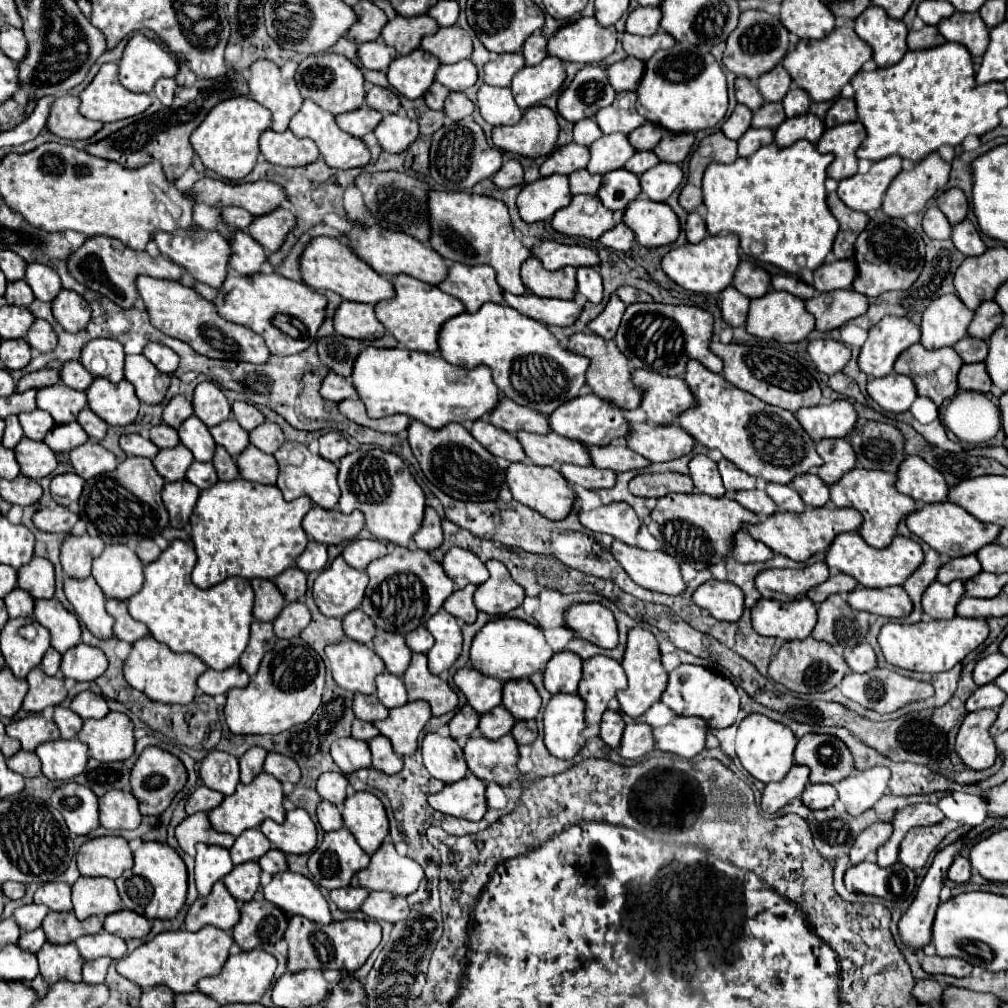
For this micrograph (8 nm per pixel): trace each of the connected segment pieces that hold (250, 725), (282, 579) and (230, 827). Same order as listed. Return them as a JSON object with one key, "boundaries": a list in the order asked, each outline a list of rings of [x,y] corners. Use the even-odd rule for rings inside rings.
{"boundaries":[[[[301,637],[277,639],[275,647],[265,653],[257,675],[245,689],[231,689],[225,703],[225,721],[237,735],[277,735],[293,725],[305,723],[321,705],[325,685],[323,659]]],[[[289,567],[287,571],[283,571],[279,577],[273,579],[273,583],[279,587],[279,591],[283,593],[285,601],[299,601],[305,597],[307,591],[307,577],[301,569],[297,567]]],[[[259,773],[249,785],[239,783],[237,791],[229,797],[223,799],[219,807],[209,811],[209,821],[215,831],[219,833],[229,833],[229,835],[241,835],[245,829],[259,827],[265,819],[273,819],[277,823],[283,823],[285,819],[285,809],[283,809],[283,789],[277,779],[273,779],[269,773]]]]}

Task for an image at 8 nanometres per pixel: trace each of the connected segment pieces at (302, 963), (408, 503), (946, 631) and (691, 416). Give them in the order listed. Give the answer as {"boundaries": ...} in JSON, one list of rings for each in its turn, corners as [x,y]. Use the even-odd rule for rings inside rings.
{"boundaries":[[[[301,915],[289,917],[289,927],[285,931],[285,941],[289,943],[289,963],[287,969],[291,973],[305,971],[305,969],[345,969],[349,973],[357,971],[367,957],[373,953],[373,949],[381,941],[381,927],[377,921],[365,919],[347,919],[347,921],[333,921],[329,925],[321,925],[315,921],[309,921]]],[[[359,449],[355,453],[345,455],[339,461],[339,487],[341,487],[341,499],[339,499],[341,513],[351,513],[359,509],[365,515],[365,527],[379,541],[407,545],[407,541],[413,537],[417,547],[423,551],[431,551],[441,545],[443,541],[441,519],[435,513],[435,509],[431,507],[425,509],[423,489],[417,485],[409,467],[397,455],[387,453],[383,449]]],[[[955,617],[947,621],[921,621],[915,625],[887,623],[879,633],[879,645],[885,659],[897,669],[919,673],[943,673],[961,663],[973,649],[977,649],[989,637],[989,625],[985,619]]],[[[697,361],[687,363],[683,379],[693,391],[697,407],[681,413],[679,425],[695,437],[695,441],[721,451],[725,459],[747,475],[763,477],[769,483],[789,485],[797,475],[811,473],[815,467],[823,465],[823,459],[815,451],[815,441],[805,433],[791,411],[763,403]]]]}

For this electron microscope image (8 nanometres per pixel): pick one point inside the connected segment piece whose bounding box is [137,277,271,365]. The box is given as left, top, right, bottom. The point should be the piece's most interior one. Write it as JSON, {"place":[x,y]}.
{"place":[179,311]}

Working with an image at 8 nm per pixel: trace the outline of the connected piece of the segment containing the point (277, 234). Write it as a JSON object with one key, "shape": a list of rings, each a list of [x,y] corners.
{"shape":[[[279,207],[271,215],[255,217],[255,221],[249,225],[249,235],[259,241],[267,251],[275,253],[283,245],[287,233],[297,225],[297,219],[293,213],[285,207]]]}

